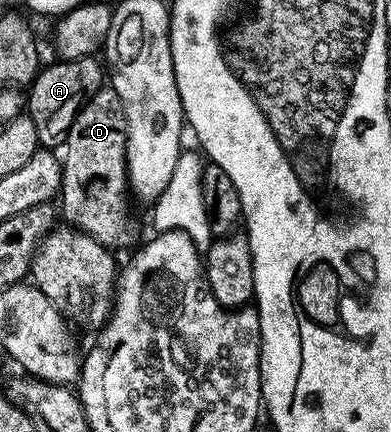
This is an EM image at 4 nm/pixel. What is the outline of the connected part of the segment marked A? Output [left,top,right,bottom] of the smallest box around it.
[25,57,105,144]

